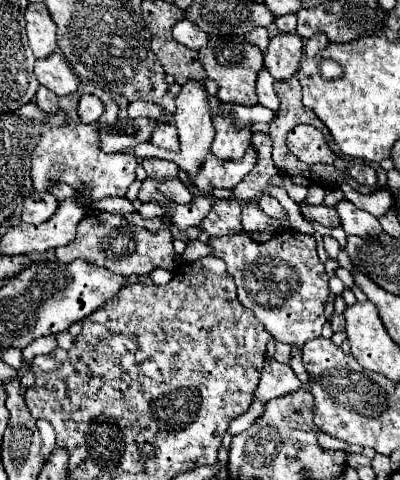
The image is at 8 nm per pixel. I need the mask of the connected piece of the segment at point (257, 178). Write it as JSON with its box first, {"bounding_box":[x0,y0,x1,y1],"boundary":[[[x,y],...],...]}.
{"bounding_box":[233,132,279,200],"boundary":[[[253,132],[251,144],[257,152],[255,168],[233,188],[233,196],[237,200],[259,200],[269,186],[271,178],[279,172],[271,158],[271,140],[267,134]]]}

